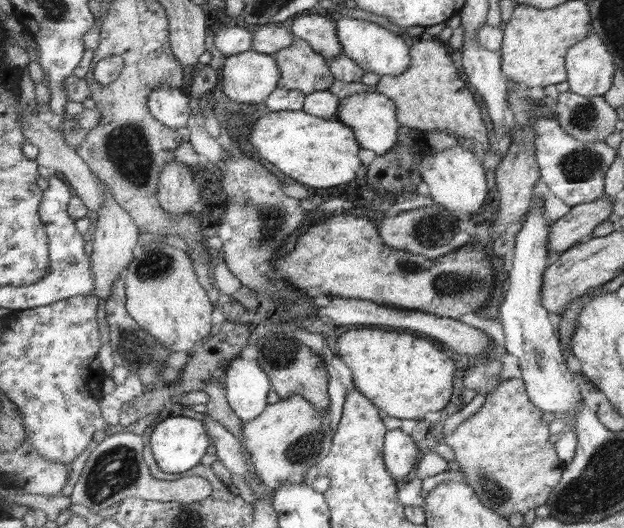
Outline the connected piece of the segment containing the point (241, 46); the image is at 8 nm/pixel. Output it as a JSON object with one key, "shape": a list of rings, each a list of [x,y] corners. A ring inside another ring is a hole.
{"shape":[[[222,27],[215,33],[214,46],[222,53],[224,57],[230,57],[253,51],[254,44],[253,28]]]}

